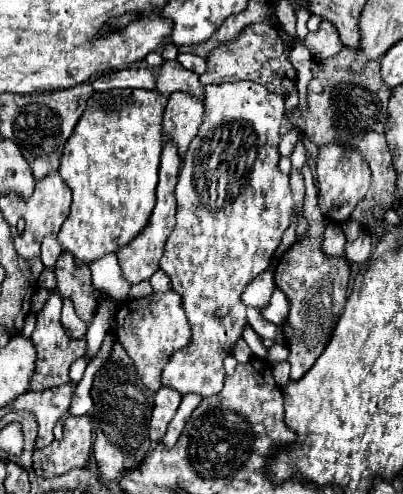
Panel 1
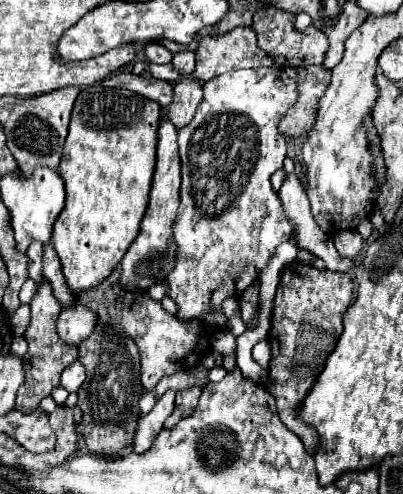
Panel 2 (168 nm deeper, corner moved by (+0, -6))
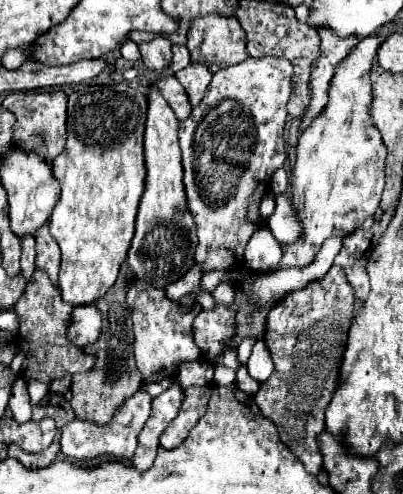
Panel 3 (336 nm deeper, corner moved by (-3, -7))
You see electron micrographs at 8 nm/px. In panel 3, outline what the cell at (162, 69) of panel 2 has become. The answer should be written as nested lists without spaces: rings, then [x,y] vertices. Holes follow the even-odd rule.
[[[156,37],[148,43],[142,43],[140,53],[142,53],[142,61],[148,69],[162,73],[168,69],[170,61],[172,61],[172,43],[166,37]]]

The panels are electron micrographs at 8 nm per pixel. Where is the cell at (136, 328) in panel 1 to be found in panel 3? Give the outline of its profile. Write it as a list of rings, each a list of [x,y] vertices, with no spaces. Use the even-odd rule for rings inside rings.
[[[142,281],[130,287],[128,305],[132,307],[132,323],[136,337],[134,339],[136,365],[142,373],[144,383],[176,375],[182,363],[202,359],[202,351],[194,343],[194,319],[202,311],[200,305],[194,305],[190,313],[182,313],[178,305],[164,295],[164,289],[144,285]]]

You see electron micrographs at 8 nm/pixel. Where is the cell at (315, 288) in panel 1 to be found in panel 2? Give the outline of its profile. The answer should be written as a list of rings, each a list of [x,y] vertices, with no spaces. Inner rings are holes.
[[[295,262],[283,270],[281,284],[275,294],[271,330],[267,336],[267,342],[273,350],[269,362],[271,386],[267,386],[267,390],[277,402],[281,422],[301,438],[303,446],[311,454],[317,450],[317,430],[299,418],[299,410],[317,376],[323,372],[329,354],[337,346],[337,340],[343,332],[341,320],[351,304],[351,296],[353,280],[349,274],[317,270],[301,262]]]

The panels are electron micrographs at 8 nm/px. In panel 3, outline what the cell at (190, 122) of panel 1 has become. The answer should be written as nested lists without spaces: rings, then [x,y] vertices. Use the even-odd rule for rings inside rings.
[[[188,65],[184,67],[182,71],[176,73],[176,79],[182,83],[182,87],[186,89],[188,93],[188,99],[190,99],[190,105],[196,107],[200,105],[208,85],[210,85],[210,79],[212,79],[212,73],[208,71],[206,65]]]

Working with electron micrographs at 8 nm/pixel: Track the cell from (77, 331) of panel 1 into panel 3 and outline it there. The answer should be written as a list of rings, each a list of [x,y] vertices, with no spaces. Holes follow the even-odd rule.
[[[78,305],[78,307],[74,307],[68,329],[66,329],[68,341],[78,347],[86,347],[98,339],[100,327],[102,327],[102,317],[100,317],[98,307],[96,305]]]

